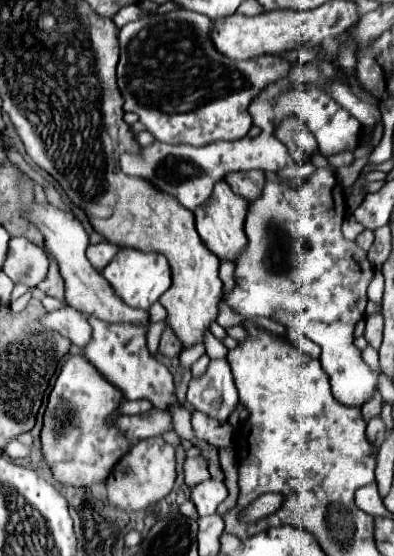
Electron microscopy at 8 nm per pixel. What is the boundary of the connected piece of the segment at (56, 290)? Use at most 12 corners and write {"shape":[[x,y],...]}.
{"shape":[[50,261],[48,277],[38,285],[46,295],[64,301],[64,279]]}

